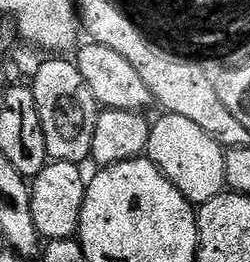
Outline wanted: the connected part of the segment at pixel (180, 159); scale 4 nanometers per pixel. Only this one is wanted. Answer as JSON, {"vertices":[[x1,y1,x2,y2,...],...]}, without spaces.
{"vertices":[[171,114,161,115,160,121,155,121,148,139,147,159,155,164,157,170,172,183,184,197,194,206,210,202,210,198,219,196,225,191,226,166,224,153,226,149,202,126,190,122,190,118,182,118]]}

